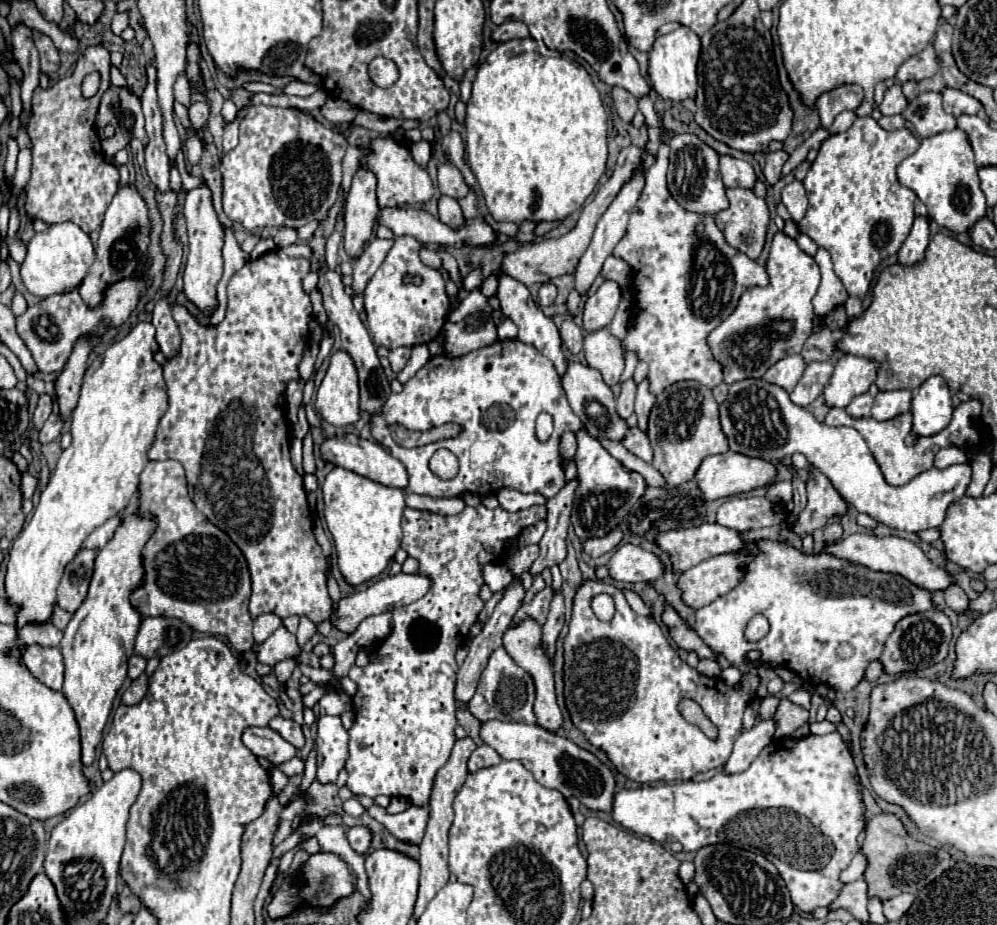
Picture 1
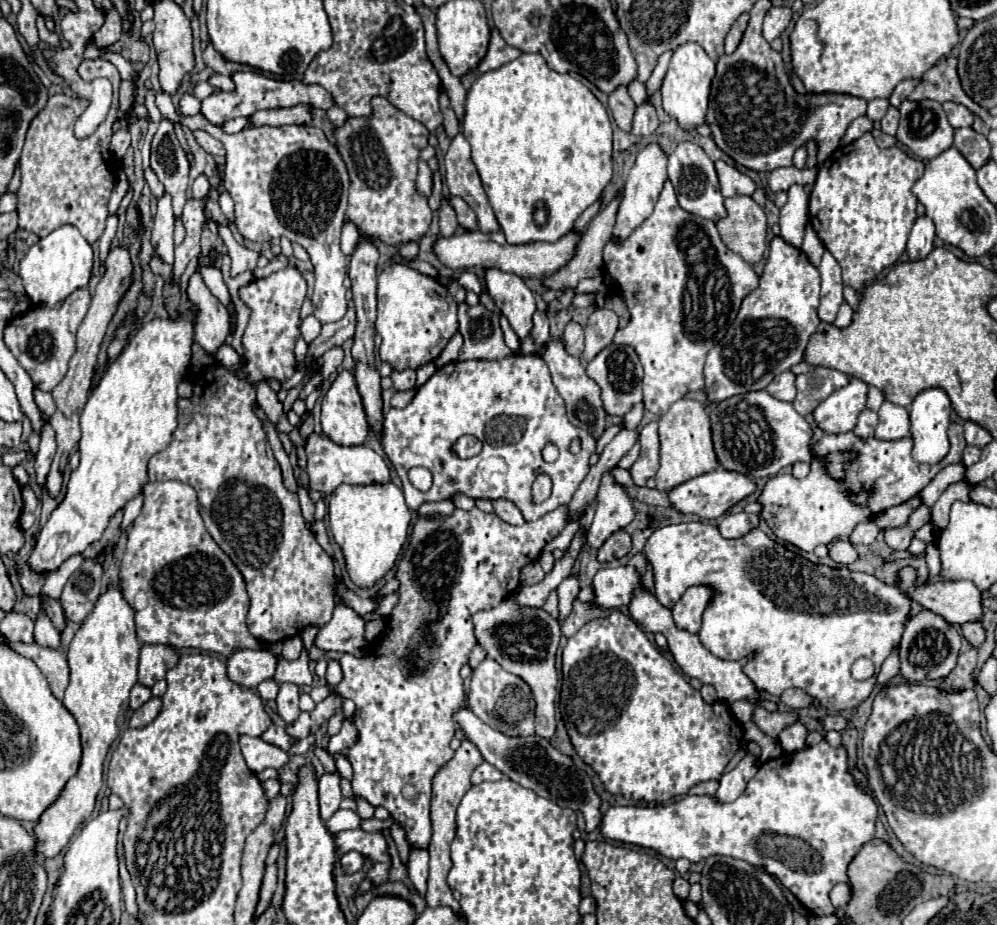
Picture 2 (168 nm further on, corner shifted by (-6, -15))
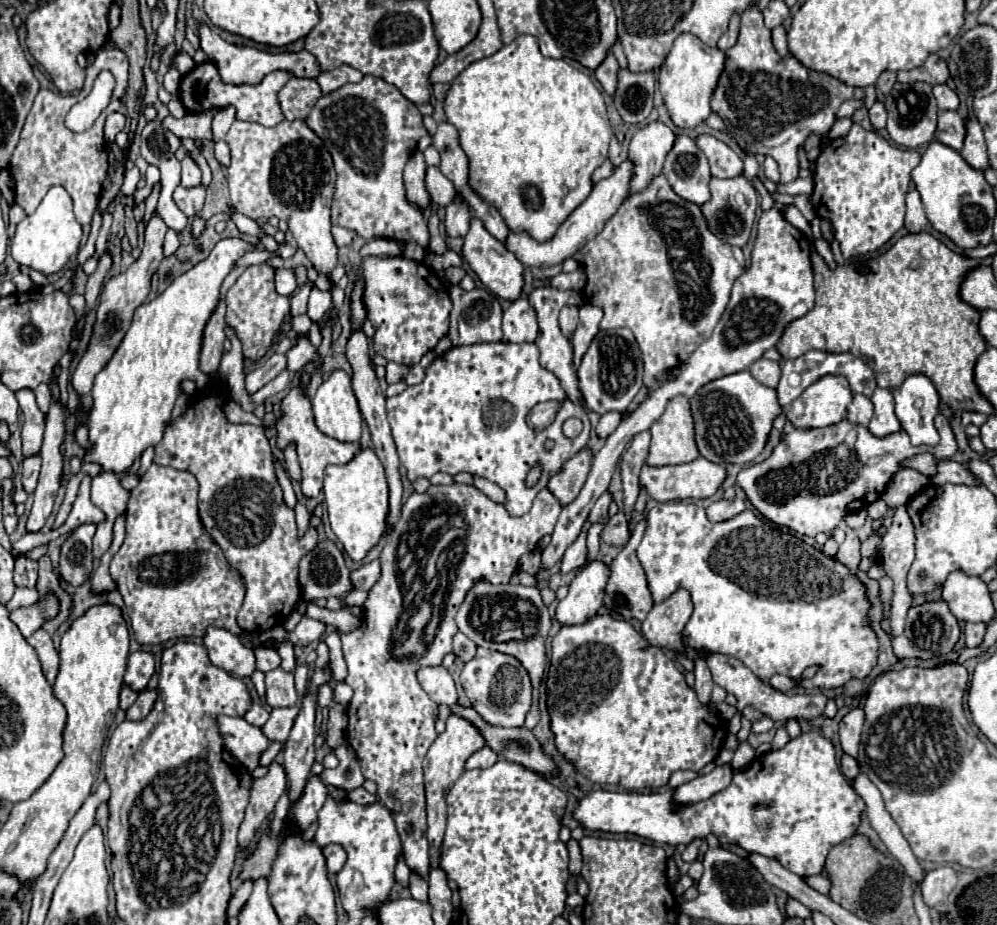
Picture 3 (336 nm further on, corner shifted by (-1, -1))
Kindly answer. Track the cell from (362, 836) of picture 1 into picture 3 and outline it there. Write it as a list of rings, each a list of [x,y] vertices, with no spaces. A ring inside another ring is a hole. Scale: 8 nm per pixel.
[[[339,844],[325,846],[323,856],[325,856],[325,866],[327,866],[329,874],[337,874],[343,868],[345,860],[347,860],[347,854],[345,854],[343,846],[339,846]]]

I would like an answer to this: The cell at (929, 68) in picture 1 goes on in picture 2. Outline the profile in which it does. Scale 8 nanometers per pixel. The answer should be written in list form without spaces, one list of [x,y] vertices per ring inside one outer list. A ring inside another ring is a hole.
[[[912,78],[912,80],[902,80],[896,88],[894,88],[894,92],[892,92],[892,96],[890,96],[890,104],[892,106],[900,106],[912,92],[914,92],[914,88],[920,84],[920,80],[916,80],[916,78]]]

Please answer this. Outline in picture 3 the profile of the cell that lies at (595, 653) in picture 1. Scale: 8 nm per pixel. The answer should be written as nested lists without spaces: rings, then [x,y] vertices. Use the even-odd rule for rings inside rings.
[[[609,614],[605,616],[593,616],[589,622],[581,624],[581,626],[563,626],[559,630],[559,634],[553,638],[551,642],[553,646],[553,654],[551,654],[551,666],[547,670],[547,680],[545,680],[545,688],[547,688],[547,712],[549,712],[549,726],[551,732],[555,736],[555,748],[559,754],[563,754],[579,774],[587,776],[591,782],[599,782],[599,784],[617,784],[625,790],[643,790],[643,788],[651,788],[657,790],[661,786],[665,786],[669,782],[669,776],[675,770],[695,770],[699,772],[705,764],[713,762],[715,756],[719,754],[723,740],[727,736],[727,720],[723,720],[719,714],[713,714],[705,704],[701,704],[697,700],[697,694],[693,688],[689,688],[685,684],[685,676],[675,668],[673,660],[661,650],[661,648],[653,648],[647,646],[643,636],[625,620],[617,620],[611,618]]]

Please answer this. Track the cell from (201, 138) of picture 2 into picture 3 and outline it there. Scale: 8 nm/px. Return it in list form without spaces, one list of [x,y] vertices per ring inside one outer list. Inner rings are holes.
[[[217,142],[215,144],[215,158],[219,160],[219,164],[221,166],[229,166],[229,162],[231,162],[231,158],[229,158],[229,146],[225,144],[225,142]]]

